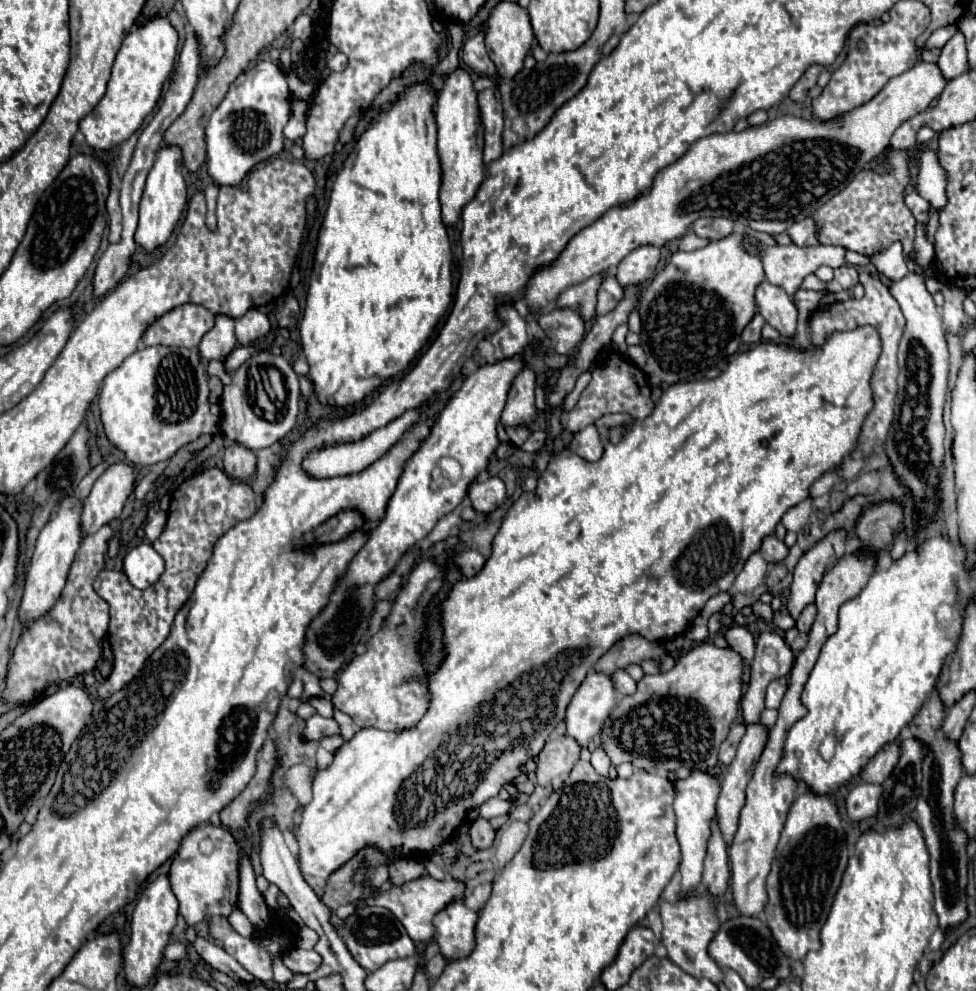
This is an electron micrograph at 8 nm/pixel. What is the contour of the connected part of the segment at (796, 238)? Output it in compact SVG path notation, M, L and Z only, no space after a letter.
M807 218L807 220L801 220L797 224L793 224L791 228L787 228L787 236L791 238L791 242L795 246L817 246L819 244L819 236L817 236L817 230L815 228L815 220L813 218Z

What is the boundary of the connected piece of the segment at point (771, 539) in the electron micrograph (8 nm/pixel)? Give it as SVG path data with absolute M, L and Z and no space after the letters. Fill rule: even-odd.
M767 536L767 538L763 540L759 552L761 552L761 556L763 556L767 562L777 564L777 562L781 562L781 560L787 556L789 548L787 548L785 542L779 540L777 536Z

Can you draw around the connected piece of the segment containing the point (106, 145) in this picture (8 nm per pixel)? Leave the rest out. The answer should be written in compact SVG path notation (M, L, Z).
M155 16L145 24L133 28L125 36L115 56L115 64L113 64L113 72L105 96L99 100L95 110L87 114L79 124L79 130L85 134L85 142L91 148L113 150L123 140L127 140L137 128L141 128L143 118L155 108L161 96L163 82L173 72L177 44L179 44L179 34L171 26L169 18L165 16L163 18Z

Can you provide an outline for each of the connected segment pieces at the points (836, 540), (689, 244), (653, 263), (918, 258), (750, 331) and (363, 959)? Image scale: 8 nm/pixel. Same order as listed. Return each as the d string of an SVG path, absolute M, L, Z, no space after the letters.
M831 532L809 552L803 554L793 572L793 584L787 594L787 610L791 618L799 618L807 604L815 602L815 592L827 572L843 558L845 532Z
M687 232L687 234L679 240L679 250L691 252L691 250L703 248L703 246L707 246L707 244L709 244L707 238L699 238L699 236L695 236L695 232Z
M641 246L635 248L629 256L621 260L617 266L615 278L623 288L627 286L645 286L657 270L659 264L659 248L657 246Z
M917 224L917 236L915 236L915 262L921 266L921 268L927 268L927 264L931 264L933 256L935 256L935 250L933 246L929 244L927 236L925 236L925 230L921 224Z
M757 312L757 314L751 318L751 322L747 324L747 328L743 330L741 340L743 340L745 344L757 344L757 342L761 342L761 328L763 328L763 324L765 324L765 318Z
M377 906L357 908L345 920L337 918L337 926L339 926L339 934L341 934L347 950L367 972L375 972L385 962L405 958L415 952L415 944L409 938L409 934L405 932L403 924L387 908L377 908Z

